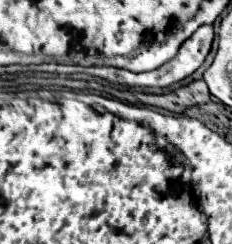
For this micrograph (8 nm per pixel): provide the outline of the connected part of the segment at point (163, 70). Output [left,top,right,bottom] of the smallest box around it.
[56,26,214,88]

